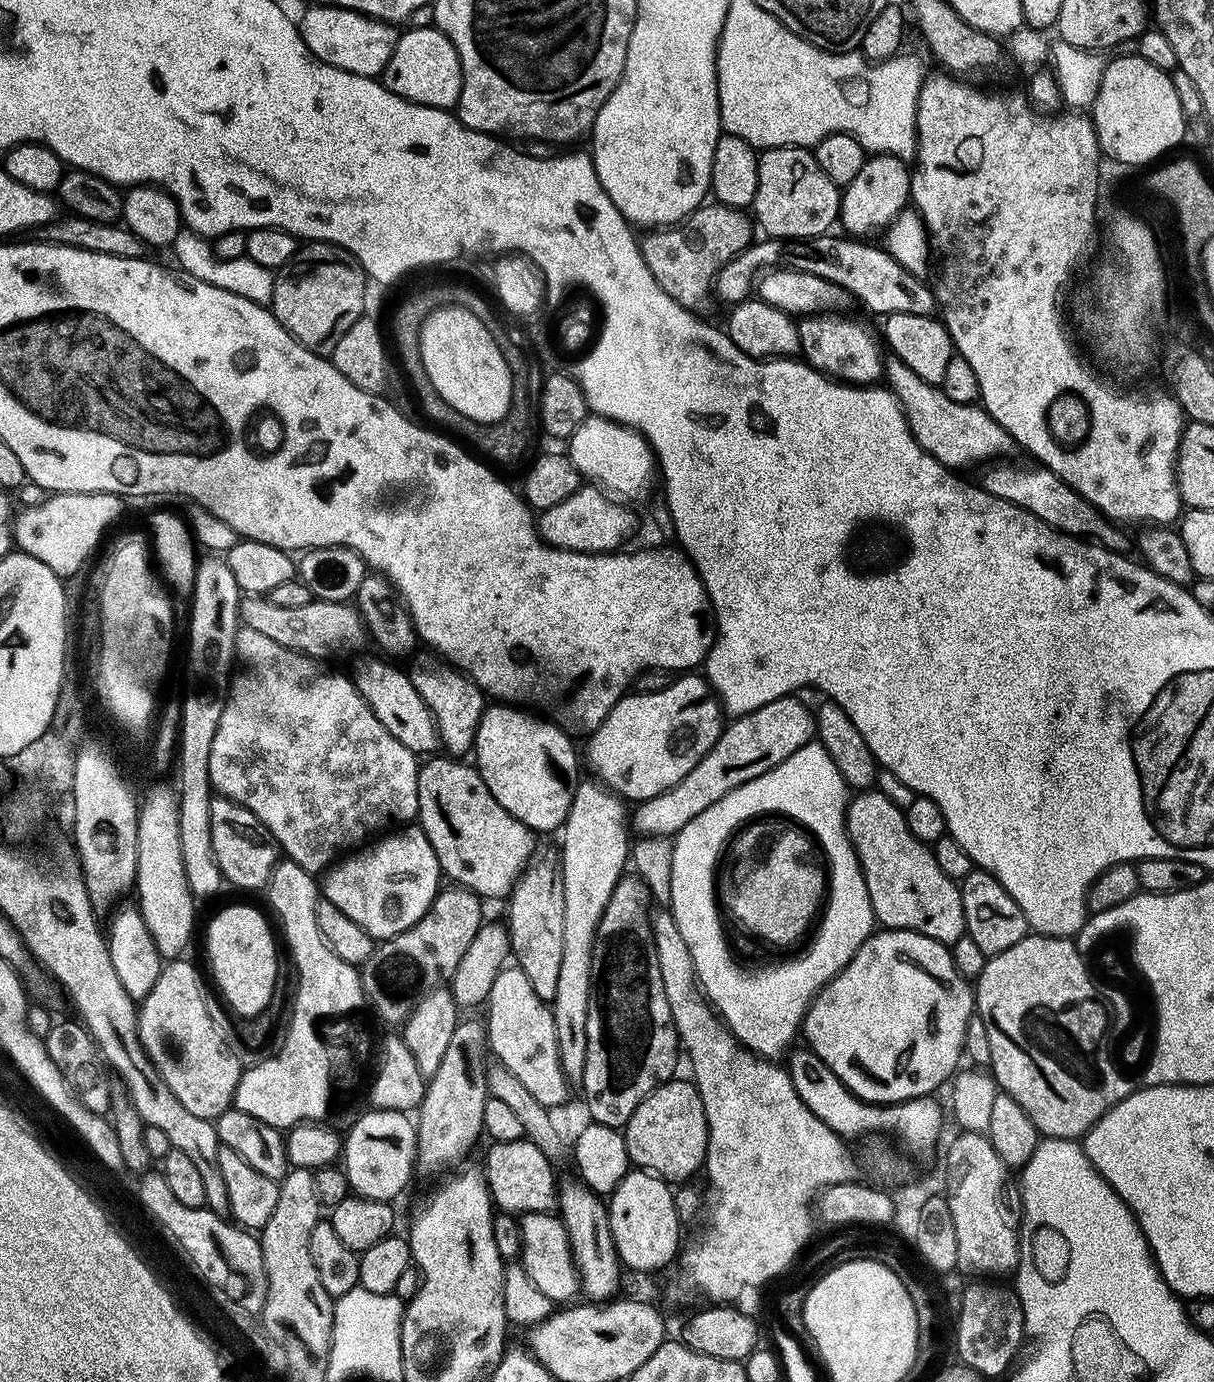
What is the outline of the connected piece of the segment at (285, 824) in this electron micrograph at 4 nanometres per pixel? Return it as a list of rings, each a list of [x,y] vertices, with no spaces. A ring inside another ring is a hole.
[[[247,630],[241,631],[237,635],[234,656],[237,661],[241,660],[244,663],[244,669],[237,676],[235,673],[231,677],[230,687],[226,692],[224,709],[210,746],[208,783],[223,799],[232,800],[252,812],[253,817],[262,825],[263,831],[267,832],[269,837],[279,845],[287,859],[302,866],[302,870],[320,874],[345,850],[351,849],[393,826],[404,826],[417,819],[420,810],[418,782],[416,781],[417,757],[406,746],[402,746],[402,742],[398,742],[398,738],[394,738],[394,734],[390,734],[390,730],[386,730],[386,726],[382,726],[382,722],[378,722],[378,718],[374,718],[374,710],[370,710],[370,706],[362,698],[362,694],[358,694],[355,684],[347,675],[331,676],[328,672],[319,672],[314,666],[316,664],[308,656],[279,645],[265,634]]]

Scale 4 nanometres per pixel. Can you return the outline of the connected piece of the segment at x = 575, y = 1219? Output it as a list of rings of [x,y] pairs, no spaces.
[[[561,1179],[558,1184],[558,1215],[566,1228],[570,1250],[572,1251],[572,1261],[576,1267],[576,1274],[580,1277],[579,1291],[584,1292],[585,1301],[608,1300],[620,1288],[620,1272],[622,1265],[616,1254],[616,1247],[610,1234],[610,1222],[608,1221],[608,1210],[605,1201],[596,1193],[591,1192],[579,1179]]]

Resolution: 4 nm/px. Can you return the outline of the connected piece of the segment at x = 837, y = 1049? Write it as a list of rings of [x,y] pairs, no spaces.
[[[890,928],[887,930],[873,931],[862,946],[850,958],[848,964],[838,975],[829,980],[823,988],[817,992],[812,1003],[804,1011],[802,1025],[803,1043],[817,1056],[839,1080],[845,1084],[859,1100],[867,1100],[870,1104],[901,1104],[903,1100],[913,1100],[919,1096],[932,1096],[935,1088],[940,1088],[953,1079],[954,1073],[960,1067],[960,1060],[964,1056],[964,1038],[968,1020],[974,1015],[974,988],[969,981],[962,979],[956,973],[956,967],[952,961],[952,953],[949,945],[939,944],[934,938],[926,938],[917,932],[908,932],[904,928]]]

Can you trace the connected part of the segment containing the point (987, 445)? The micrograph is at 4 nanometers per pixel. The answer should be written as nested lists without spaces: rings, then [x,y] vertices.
[[[895,358],[883,361],[882,372],[886,380],[888,376],[887,387],[907,418],[912,437],[945,468],[968,468],[987,456],[1000,456],[1008,447],[1013,447],[1014,441],[1008,431],[979,403],[963,404],[946,398],[943,388],[927,384]]]

